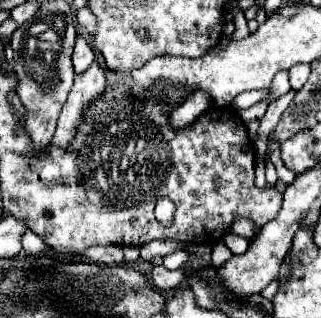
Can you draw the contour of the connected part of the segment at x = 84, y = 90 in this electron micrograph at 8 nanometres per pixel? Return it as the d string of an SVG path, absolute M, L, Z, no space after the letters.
M97 61L93 63L93 67L89 67L89 71L75 75L75 83L69 91L69 97L67 97L63 111L59 115L59 121L57 121L55 135L51 139L53 147L69 149L69 145L77 133L77 125L83 123L85 109L89 107L91 99L101 95L101 89L105 89L105 71L99 67Z

